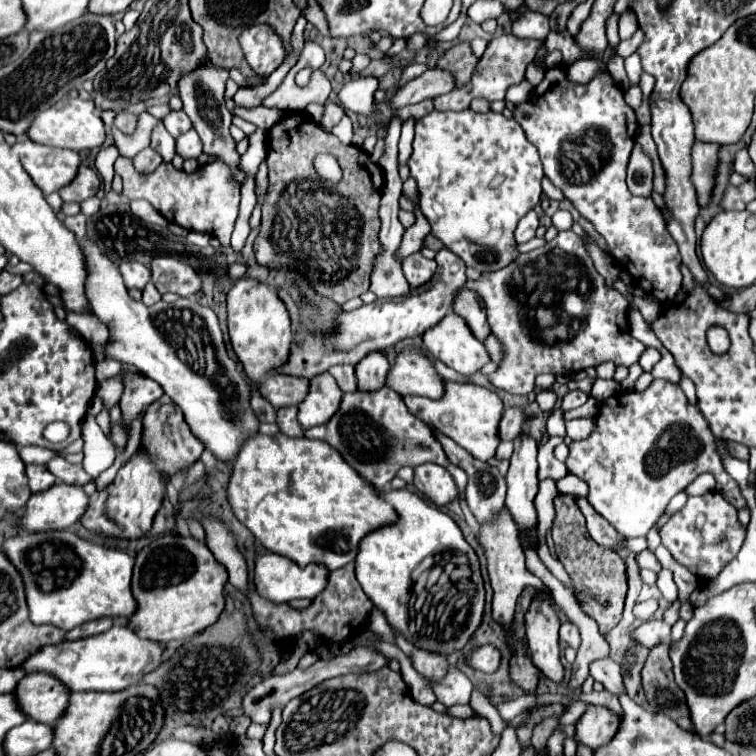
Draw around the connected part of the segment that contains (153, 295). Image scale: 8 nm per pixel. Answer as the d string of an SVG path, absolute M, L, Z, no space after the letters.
M147 283L145 289L143 289L143 303L145 303L145 305L153 305L153 303L157 303L159 299L161 299L161 293L157 291L157 287L155 287L153 283Z

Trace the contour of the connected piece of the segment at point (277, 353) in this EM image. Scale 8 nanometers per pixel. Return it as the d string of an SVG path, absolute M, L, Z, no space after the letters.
M239 279L233 285L227 293L227 311L233 351L241 361L245 375L255 383L255 387L259 387L265 375L273 373L273 369L279 369L289 359L293 343L289 311L274 290L255 279Z

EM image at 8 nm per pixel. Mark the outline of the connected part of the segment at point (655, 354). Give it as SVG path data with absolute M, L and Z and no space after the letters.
M647 347L645 351L643 351L643 355L641 355L641 359L639 359L639 363L641 363L641 367L645 369L645 371L651 371L651 367L659 361L659 351L657 349L651 349L651 347Z

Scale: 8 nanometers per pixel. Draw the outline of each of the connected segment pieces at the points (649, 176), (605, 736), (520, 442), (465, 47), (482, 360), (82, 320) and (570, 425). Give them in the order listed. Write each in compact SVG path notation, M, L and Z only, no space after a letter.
M635 145L633 155L630 155L626 184L631 189L633 195L643 195L649 197L651 189L653 189L653 167L651 167L651 159L647 155L641 153L639 145Z
M589 705L585 715L575 725L575 741L579 745L599 749L613 739L617 727L619 727L619 717L611 709Z
M521 433L519 437L515 437L515 451L511 455L511 465L507 471L507 501L505 507L511 513L511 517L515 519L515 525L519 527L521 533L521 543L527 545L531 543L531 547L539 545L537 539L537 509L535 509L535 495L537 495L537 443L527 435Z
M459 43L439 59L437 67L453 71L457 85L465 85L469 81L473 69L475 69L475 65L477 65L477 61L479 59L471 53L469 43Z
M455 313L427 329L423 333L423 345L435 359L463 375L473 375L491 361L483 341L475 339L467 321Z
M68 311L66 312L65 321L69 326L75 327L90 344L102 344L108 340L107 327L95 315Z
M587 417L587 419L567 421L565 427L567 427L567 437L571 437L573 441L575 441L575 439L585 439L585 437L589 437L589 433L593 431L593 423L591 423L589 417Z

